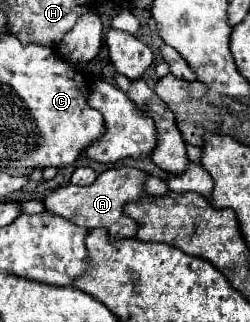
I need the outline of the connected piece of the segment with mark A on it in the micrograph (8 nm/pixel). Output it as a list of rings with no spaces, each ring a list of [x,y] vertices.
[[[121,166],[121,168],[113,168],[107,170],[103,174],[97,176],[97,180],[89,186],[75,186],[75,184],[67,184],[61,188],[55,188],[45,200],[45,210],[49,214],[57,214],[77,226],[83,226],[87,230],[91,228],[105,228],[111,240],[123,240],[123,238],[131,238],[135,236],[135,230],[139,228],[131,218],[127,218],[123,214],[123,206],[127,202],[135,202],[141,198],[143,194],[143,182],[145,182],[147,174],[137,170],[137,168],[129,168],[129,166]]]

